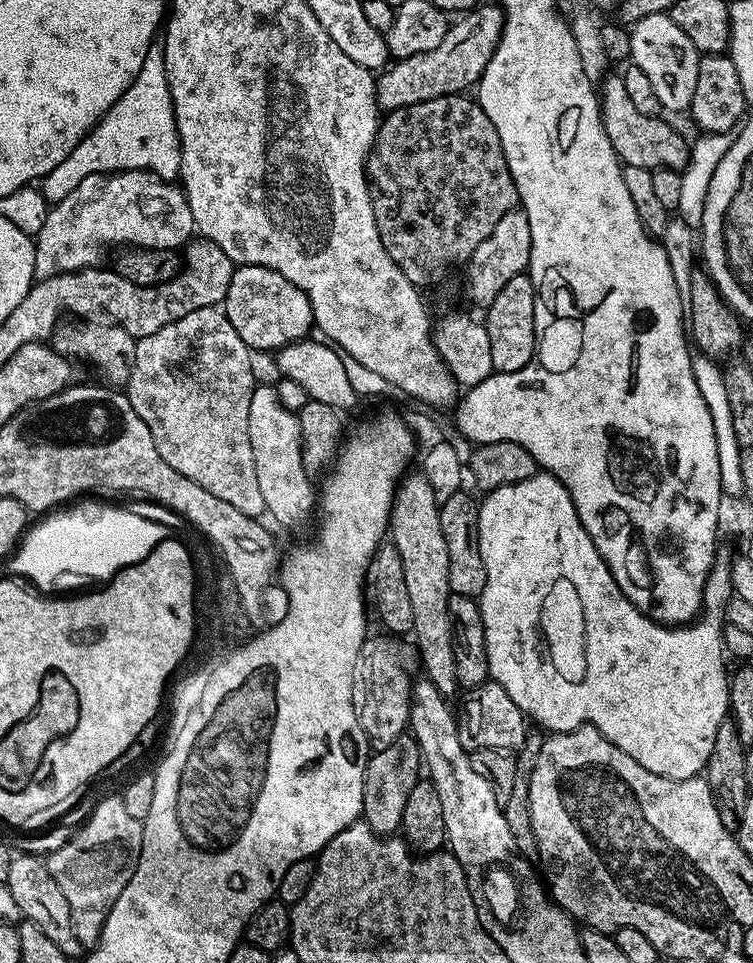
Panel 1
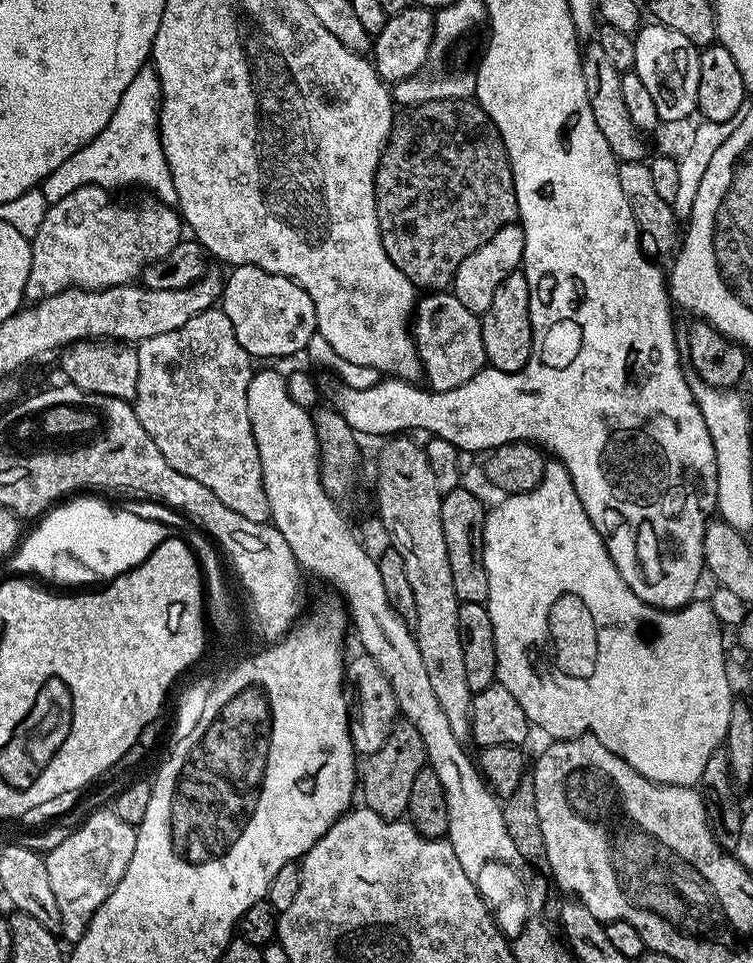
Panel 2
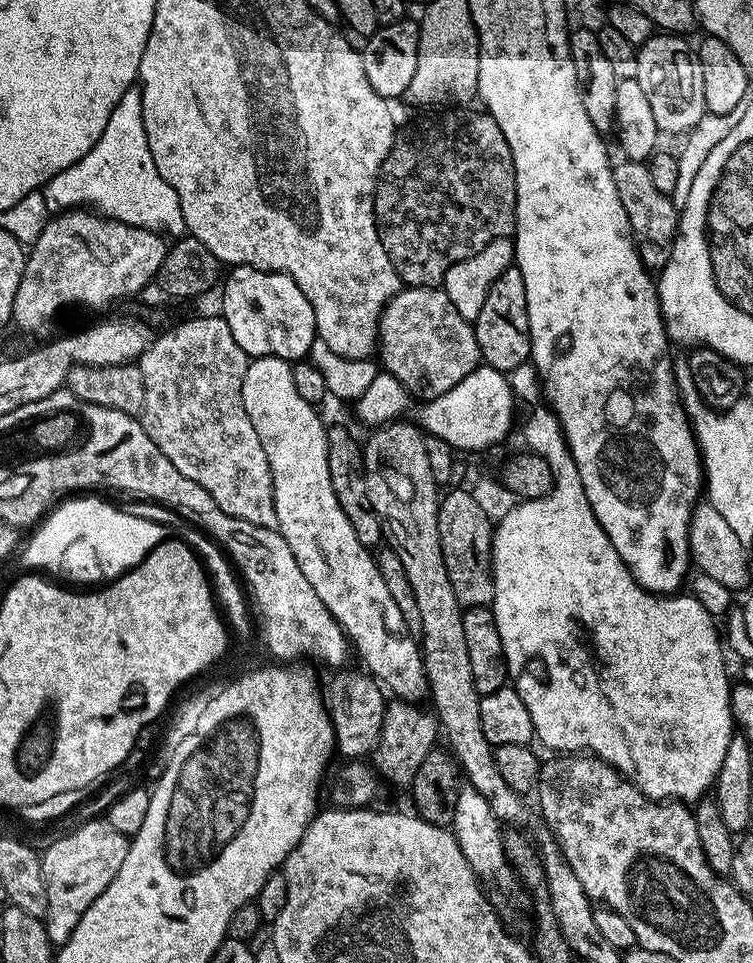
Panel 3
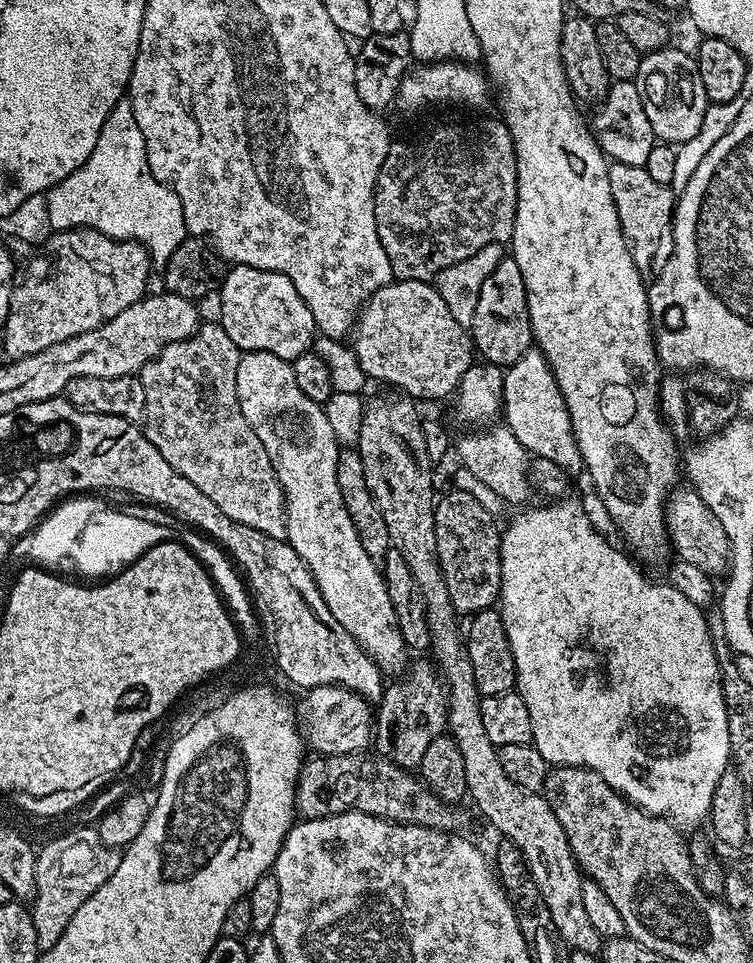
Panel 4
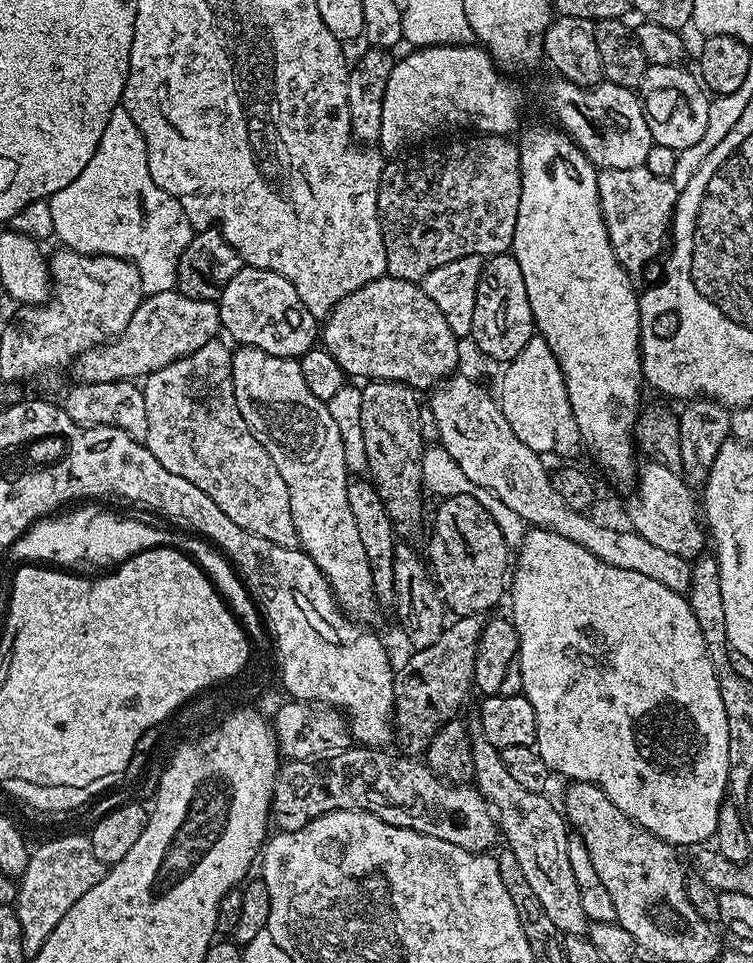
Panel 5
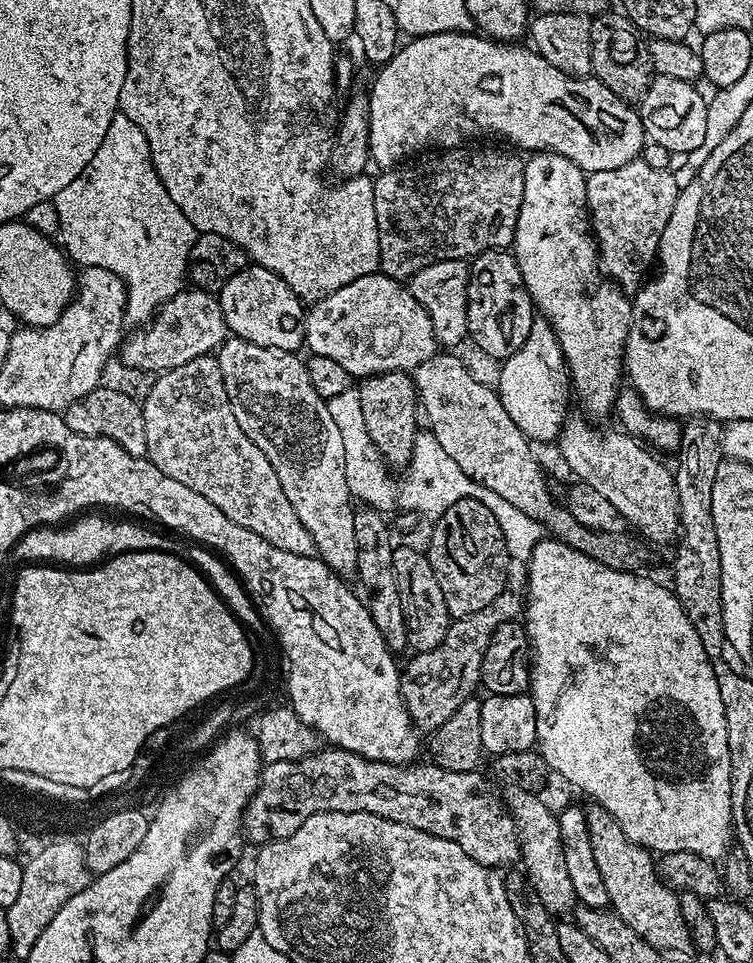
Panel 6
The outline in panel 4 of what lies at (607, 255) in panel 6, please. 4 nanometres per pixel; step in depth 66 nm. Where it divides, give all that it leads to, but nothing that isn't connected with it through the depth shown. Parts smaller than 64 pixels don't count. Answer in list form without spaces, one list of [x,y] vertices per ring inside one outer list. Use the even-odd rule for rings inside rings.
[[[615,162],[608,165],[610,194],[618,212],[618,222],[622,234],[628,243],[630,254],[641,270],[647,269],[647,264],[656,256],[660,243],[665,243],[669,235],[677,197],[667,183],[659,184],[648,173],[647,167],[626,166]]]

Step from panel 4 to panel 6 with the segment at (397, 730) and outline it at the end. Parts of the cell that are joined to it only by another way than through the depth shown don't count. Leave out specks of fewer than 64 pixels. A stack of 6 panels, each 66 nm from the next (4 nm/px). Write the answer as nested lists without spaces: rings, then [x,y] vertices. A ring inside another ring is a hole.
[[[505,590],[490,602],[490,606],[478,610],[478,614],[453,619],[446,630],[446,638],[434,650],[417,652],[408,665],[403,665],[400,673],[400,689],[406,710],[413,724],[421,733],[436,731],[462,702],[473,699],[475,688],[481,687],[480,671],[482,658],[486,658],[486,646],[490,646],[492,632],[502,626],[502,622],[516,620],[523,613],[525,601],[512,590]]]

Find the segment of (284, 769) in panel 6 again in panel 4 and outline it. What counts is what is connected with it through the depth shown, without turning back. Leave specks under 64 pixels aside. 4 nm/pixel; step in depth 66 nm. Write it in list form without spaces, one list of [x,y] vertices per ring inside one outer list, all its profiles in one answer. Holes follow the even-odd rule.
[[[361,751],[341,756],[317,755],[314,758],[316,760],[309,759],[296,779],[296,812],[306,820],[337,816],[343,812],[361,812],[383,820],[391,820],[394,824],[417,824],[423,828],[433,828],[439,832],[453,834],[459,833],[467,826],[468,816],[460,809],[459,803],[448,804],[442,798],[438,798],[428,789],[428,785],[419,775],[400,767],[388,757],[379,754],[368,755],[367,751]]]

